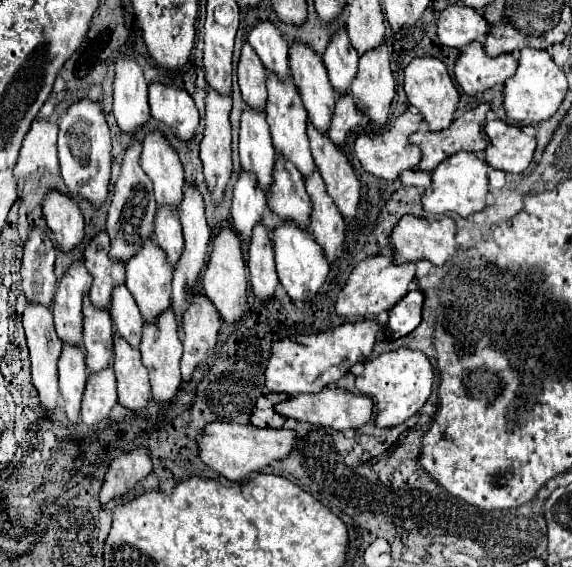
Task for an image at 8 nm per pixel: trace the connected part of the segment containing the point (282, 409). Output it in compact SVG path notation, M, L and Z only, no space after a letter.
M326 387L318 393L294 395L288 401L278 403L276 413L284 415L284 417L292 417L296 421L326 425L326 427L334 427L336 431L340 431L340 429L356 429L356 427L362 427L364 423L368 423L372 417L372 407L374 407L374 403L366 395L356 395L356 393L350 393L340 387Z

